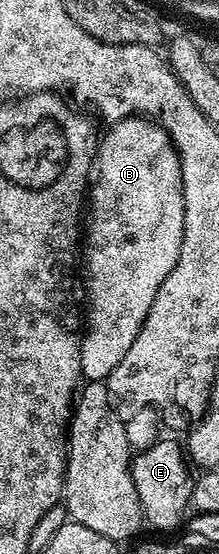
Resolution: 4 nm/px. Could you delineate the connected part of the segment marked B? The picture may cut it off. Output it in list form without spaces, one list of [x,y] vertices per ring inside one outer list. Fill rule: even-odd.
[[[132,117],[122,119],[120,123],[110,124],[107,136],[102,136],[95,152],[93,164],[93,182],[89,187],[89,211],[91,216],[85,219],[85,255],[87,251],[87,279],[85,275],[85,330],[81,335],[81,369],[83,379],[87,381],[106,381],[113,369],[121,365],[121,357],[129,353],[133,341],[137,341],[137,333],[141,333],[141,325],[157,297],[157,289],[169,277],[169,273],[177,265],[177,257],[181,253],[181,241],[183,240],[183,226],[185,225],[185,201],[183,200],[183,178],[181,177],[181,165],[179,164],[179,152],[175,144],[167,136],[167,130],[158,122],[147,117]]]

